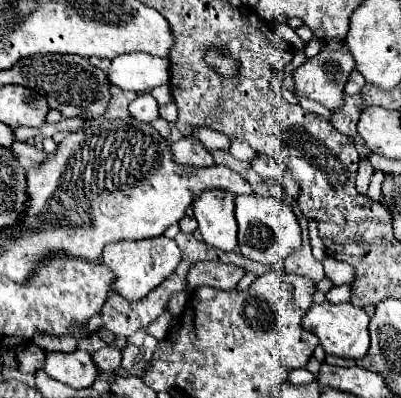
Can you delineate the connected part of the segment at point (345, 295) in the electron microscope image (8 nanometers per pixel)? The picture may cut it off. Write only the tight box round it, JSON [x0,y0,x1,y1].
[327,285,351,303]

